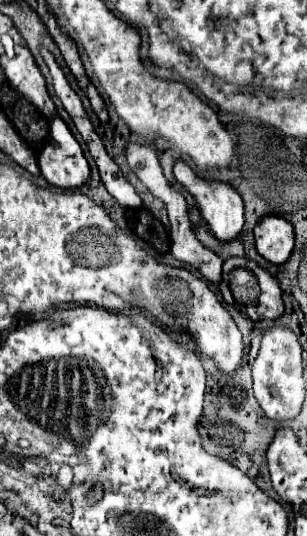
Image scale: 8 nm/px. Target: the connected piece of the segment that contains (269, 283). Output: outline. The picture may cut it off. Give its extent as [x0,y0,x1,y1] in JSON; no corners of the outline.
[244,262,284,320]

